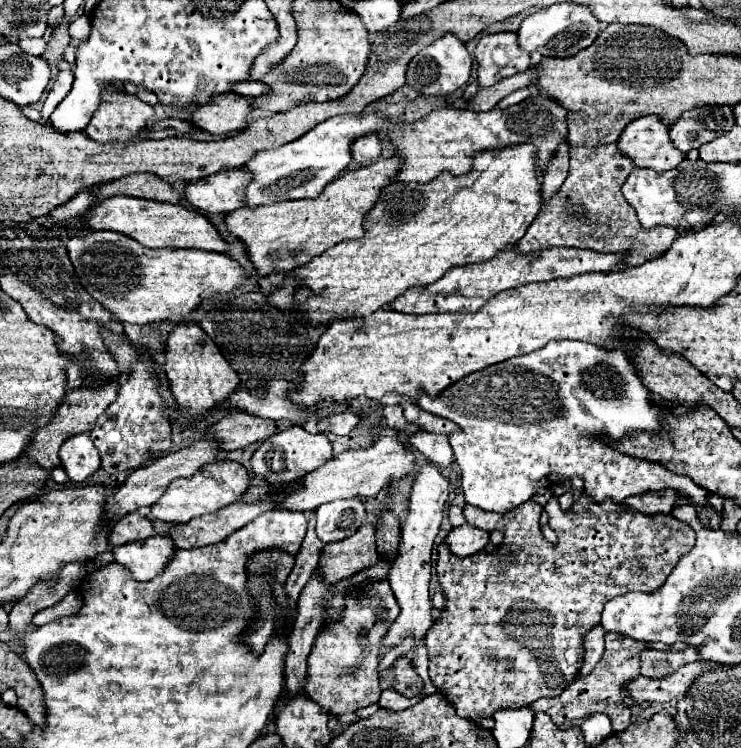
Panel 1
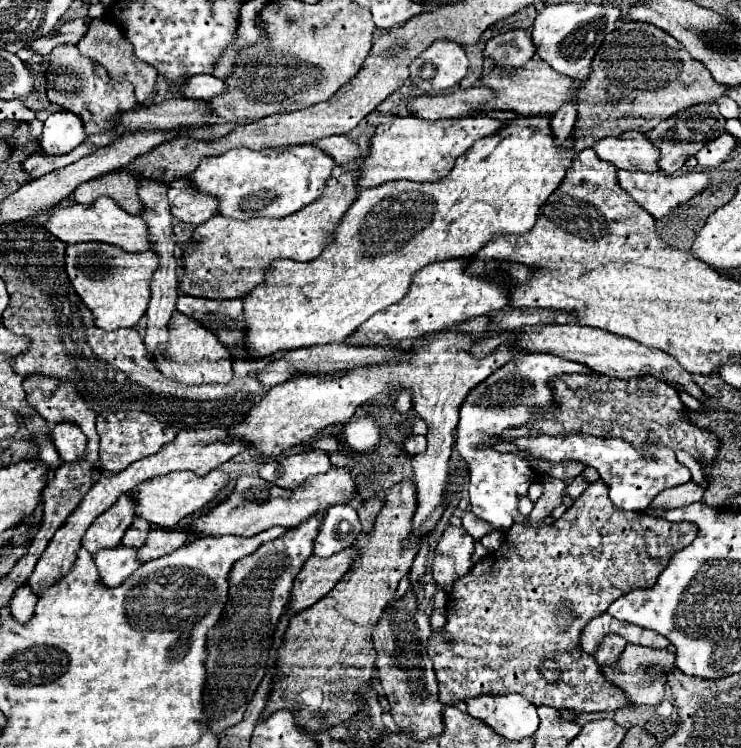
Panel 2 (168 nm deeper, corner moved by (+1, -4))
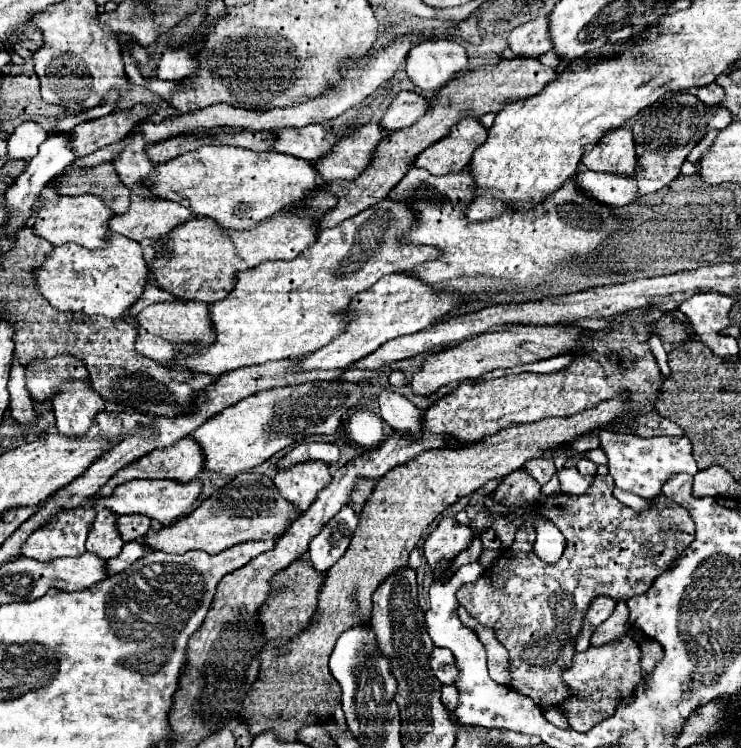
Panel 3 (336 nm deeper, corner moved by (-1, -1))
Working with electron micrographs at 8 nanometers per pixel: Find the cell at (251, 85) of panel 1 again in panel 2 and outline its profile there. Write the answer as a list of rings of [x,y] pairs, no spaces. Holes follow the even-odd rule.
[[[206,73],[188,77],[188,81],[184,81],[178,89],[178,93],[186,99],[204,99],[204,101],[220,95],[222,91],[224,91],[222,81],[212,75],[206,75]]]

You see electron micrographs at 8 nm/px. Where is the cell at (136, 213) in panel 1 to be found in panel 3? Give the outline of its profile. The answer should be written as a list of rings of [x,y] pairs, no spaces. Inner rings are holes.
[[[92,194],[86,196],[62,196],[58,204],[46,204],[40,212],[38,218],[34,222],[34,230],[38,236],[46,238],[50,244],[60,246],[66,242],[74,242],[80,244],[84,248],[102,248],[108,246],[108,234],[110,234],[110,218],[114,216],[114,212],[102,204],[102,198],[94,198]]]

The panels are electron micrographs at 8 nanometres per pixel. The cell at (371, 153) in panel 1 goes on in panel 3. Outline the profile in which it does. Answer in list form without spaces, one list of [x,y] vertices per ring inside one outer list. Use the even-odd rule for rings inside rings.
[[[310,124],[304,128],[280,128],[276,130],[276,152],[292,154],[304,160],[320,160],[334,148],[328,142],[328,132],[322,124]]]

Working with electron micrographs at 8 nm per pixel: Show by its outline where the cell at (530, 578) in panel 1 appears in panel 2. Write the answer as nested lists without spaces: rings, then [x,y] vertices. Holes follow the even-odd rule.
[[[600,479],[590,483],[574,505],[552,525],[514,525],[504,537],[500,549],[478,561],[472,571],[454,585],[450,601],[446,603],[446,633],[450,633],[454,641],[444,643],[442,637],[432,635],[428,655],[438,677],[440,701],[444,705],[452,705],[486,693],[520,693],[536,707],[548,705],[554,709],[568,709],[574,715],[616,711],[624,707],[624,693],[612,689],[612,685],[600,677],[600,665],[596,659],[580,649],[580,633],[592,617],[604,613],[610,603],[628,591],[656,585],[672,553],[690,545],[696,539],[696,533],[698,527],[688,521],[670,523],[640,511],[616,509],[608,499],[604,481]]]

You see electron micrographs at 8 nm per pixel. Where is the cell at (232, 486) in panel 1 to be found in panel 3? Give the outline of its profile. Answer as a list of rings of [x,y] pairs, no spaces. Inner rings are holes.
[[[130,480],[120,486],[116,486],[114,494],[110,498],[104,498],[102,502],[94,502],[98,508],[110,508],[116,514],[144,514],[148,518],[154,518],[162,522],[164,526],[174,524],[178,518],[186,516],[186,510],[190,510],[190,504],[196,502],[196,498],[202,492],[202,484],[198,480],[194,482],[170,482],[170,480]]]

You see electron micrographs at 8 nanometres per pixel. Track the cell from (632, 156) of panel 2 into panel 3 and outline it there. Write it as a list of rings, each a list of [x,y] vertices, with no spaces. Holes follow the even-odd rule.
[[[618,128],[602,136],[600,142],[582,156],[582,164],[596,172],[634,174],[638,170],[638,156],[634,154],[634,138],[630,128]]]

